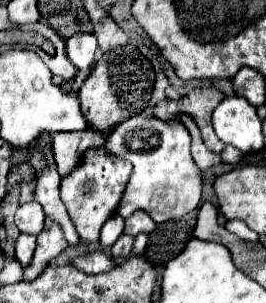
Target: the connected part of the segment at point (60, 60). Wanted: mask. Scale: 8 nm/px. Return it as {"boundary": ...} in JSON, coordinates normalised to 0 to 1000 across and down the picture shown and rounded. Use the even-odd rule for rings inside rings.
{"boundary":[[[207,109],[199,122],[177,122],[177,129],[192,129],[199,149],[214,155],[214,182],[207,182],[207,188],[184,188],[177,175],[162,175],[169,208],[184,215],[184,228],[192,228],[199,248],[237,254],[237,267],[267,267],[267,261],[289,248],[289,228],[267,221],[259,188],[244,182],[244,129],[237,129],[229,116],[214,116],[214,109]]]}

